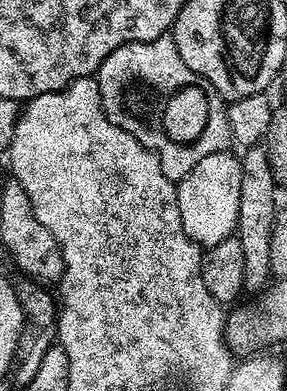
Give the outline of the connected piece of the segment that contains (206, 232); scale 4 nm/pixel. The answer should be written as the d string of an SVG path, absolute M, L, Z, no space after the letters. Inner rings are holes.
M224 151L205 155L197 167L186 173L177 185L177 207L181 207L181 227L185 227L185 235L191 241L196 241L201 247L210 247L221 243L226 237L232 236L237 223L237 207L241 203L241 171L242 160L234 152Z

